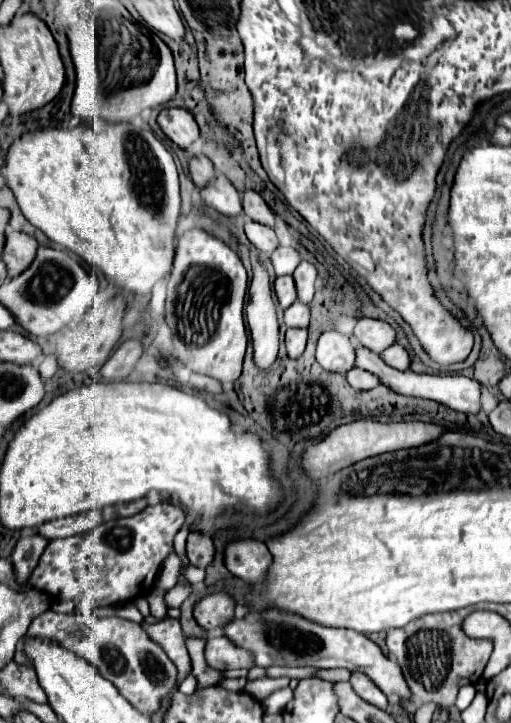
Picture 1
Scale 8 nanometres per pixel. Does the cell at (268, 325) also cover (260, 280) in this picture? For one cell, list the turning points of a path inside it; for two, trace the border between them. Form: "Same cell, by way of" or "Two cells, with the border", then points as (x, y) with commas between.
Same cell, by way of (261, 303)

